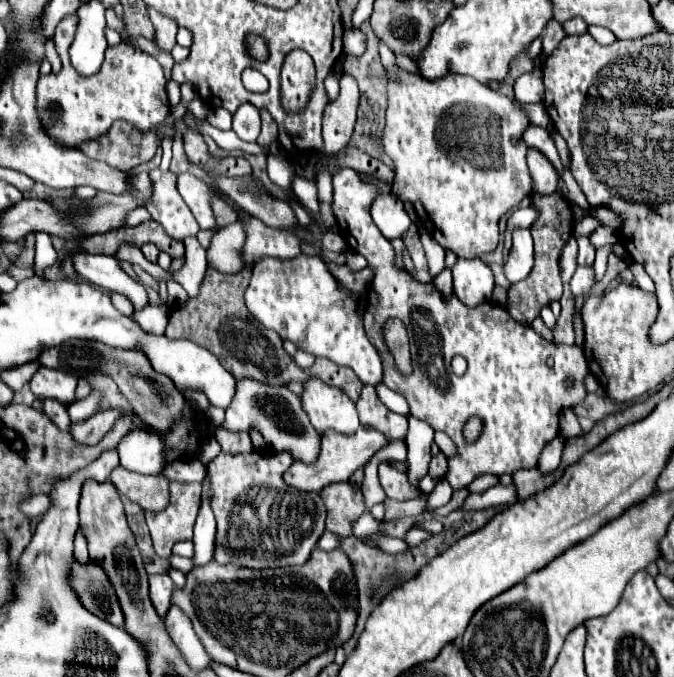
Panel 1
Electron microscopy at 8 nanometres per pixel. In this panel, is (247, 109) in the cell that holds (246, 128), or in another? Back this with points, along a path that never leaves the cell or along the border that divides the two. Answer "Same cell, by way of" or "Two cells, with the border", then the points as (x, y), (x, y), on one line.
Same cell, by way of (238, 127)

